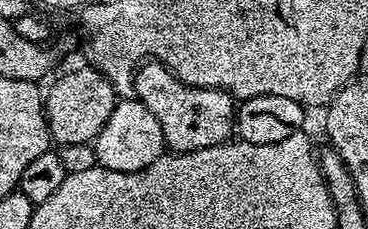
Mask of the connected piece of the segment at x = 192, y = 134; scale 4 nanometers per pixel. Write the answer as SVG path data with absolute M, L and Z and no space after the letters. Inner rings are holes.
M151 59L145 60L135 70L131 92L135 100L141 101L150 111L150 115L158 121L164 136L165 146L173 153L189 153L190 151L202 151L202 147L214 147L229 140L234 133L234 98L230 93L224 93L221 89L203 89L194 87L179 81L165 65Z

